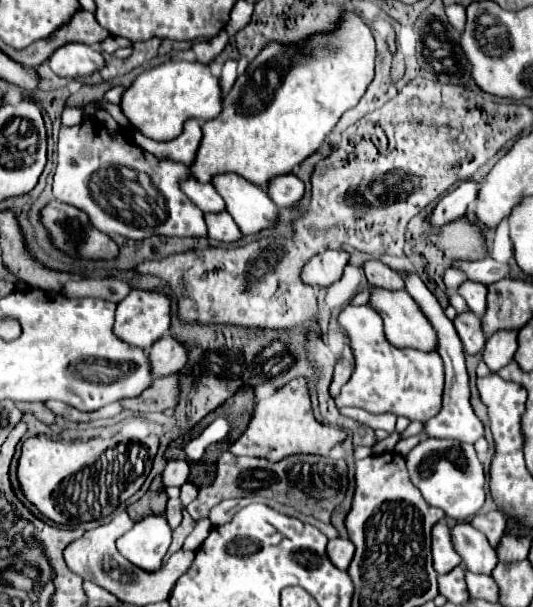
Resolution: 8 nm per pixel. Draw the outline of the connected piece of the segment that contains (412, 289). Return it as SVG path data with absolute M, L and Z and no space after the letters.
M400 272L404 284L406 284L406 292L414 298L414 302L420 306L420 310L424 312L424 316L430 320L432 328L436 330L438 336L438 354L444 360L444 372L446 372L446 384L444 384L444 396L442 396L442 410L430 418L424 424L424 436L432 436L432 438L454 438L458 442L476 442L478 438L484 436L484 426L482 422L476 418L472 406L470 406L470 386L468 386L468 374L466 374L466 364L464 364L464 350L460 344L460 338L452 326L452 320L446 318L446 314L442 312L442 306L438 304L438 300L432 296L432 292L424 286L424 282L418 278L416 272Z

